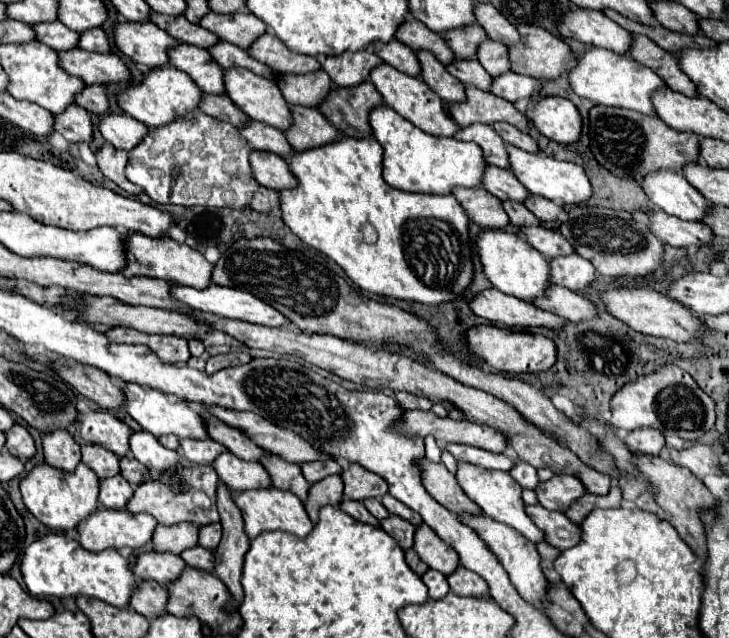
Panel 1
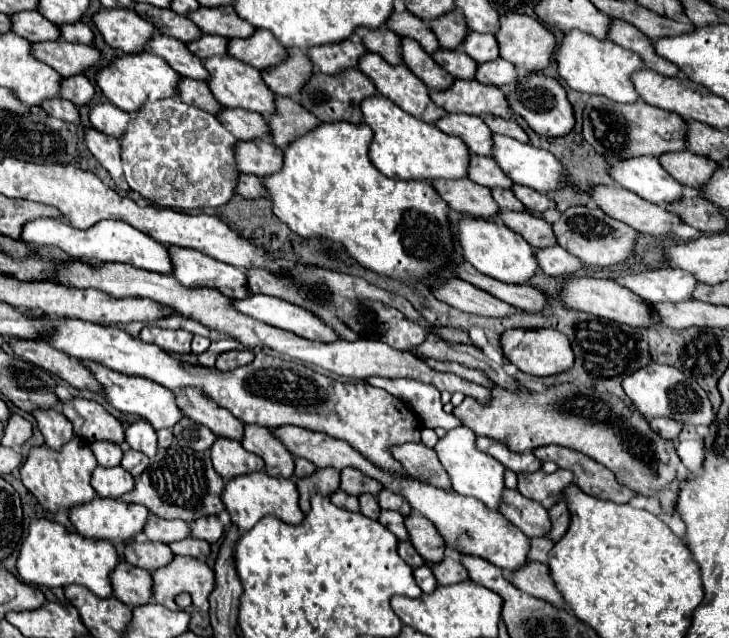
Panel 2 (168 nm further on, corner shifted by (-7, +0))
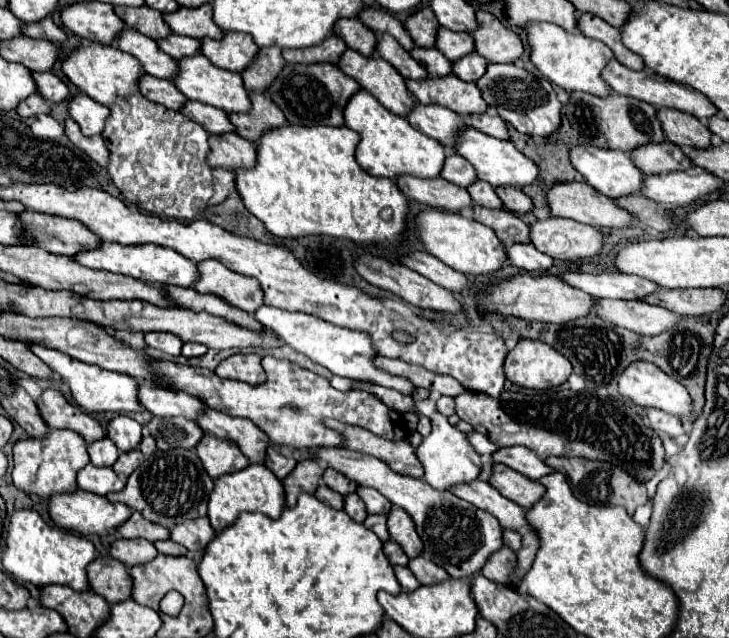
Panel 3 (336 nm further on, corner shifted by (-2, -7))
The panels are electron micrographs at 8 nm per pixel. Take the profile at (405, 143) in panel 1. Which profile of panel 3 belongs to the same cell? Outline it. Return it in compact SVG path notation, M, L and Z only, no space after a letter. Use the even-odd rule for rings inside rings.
M361 89L349 99L349 105L345 107L345 125L361 135L355 159L369 175L387 177L393 181L401 175L413 175L421 179L435 179L441 175L445 163L445 147L439 141L427 137L425 133L413 129L409 121L405 121L405 117L387 111L365 89Z

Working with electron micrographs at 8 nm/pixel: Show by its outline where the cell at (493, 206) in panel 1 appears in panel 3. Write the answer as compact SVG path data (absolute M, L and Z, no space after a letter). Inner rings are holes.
M401 177L397 179L397 187L409 195L413 201L419 201L427 207L441 209L441 211L461 211L465 207L473 207L473 199L469 191L449 181L437 179L419 179L419 177Z

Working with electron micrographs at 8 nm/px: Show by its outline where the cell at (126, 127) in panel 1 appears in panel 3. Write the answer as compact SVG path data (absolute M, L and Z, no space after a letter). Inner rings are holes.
M77 95L69 103L69 115L79 123L83 135L101 135L109 117L109 109L87 95Z

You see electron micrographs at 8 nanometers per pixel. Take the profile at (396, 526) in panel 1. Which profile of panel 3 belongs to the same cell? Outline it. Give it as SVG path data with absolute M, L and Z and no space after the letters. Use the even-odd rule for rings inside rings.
M369 515L363 523L367 529L371 529L383 543L389 541L389 531L387 531L387 515Z

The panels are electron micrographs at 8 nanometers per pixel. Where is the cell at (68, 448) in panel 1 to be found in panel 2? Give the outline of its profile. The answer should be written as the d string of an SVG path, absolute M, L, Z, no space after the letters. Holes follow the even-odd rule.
M34 410L32 416L36 418L38 428L46 438L46 444L54 450L62 448L74 436L70 420L58 410Z

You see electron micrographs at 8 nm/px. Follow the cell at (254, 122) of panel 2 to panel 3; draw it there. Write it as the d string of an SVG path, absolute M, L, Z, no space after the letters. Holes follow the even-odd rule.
M187 101L187 105L181 111L185 113L185 117L189 117L191 121L197 121L205 131L213 135L225 135L235 131L235 125L231 123L229 115L223 109L215 109L199 101Z

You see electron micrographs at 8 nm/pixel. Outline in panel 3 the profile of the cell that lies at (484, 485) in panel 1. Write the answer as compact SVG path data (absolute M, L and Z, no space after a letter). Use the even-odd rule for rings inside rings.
M425 399L425 401L415 401L417 405L417 411L423 413L425 417L431 419L431 425L433 425L433 431L429 437L425 437L421 441L421 445L415 449L423 469L425 469L425 481L439 489L439 491L451 491L453 487L457 485L463 485L463 483L471 483L479 477L481 473L481 455L469 445L469 441L465 439L465 433L457 431L443 413L437 411L437 405L433 399Z

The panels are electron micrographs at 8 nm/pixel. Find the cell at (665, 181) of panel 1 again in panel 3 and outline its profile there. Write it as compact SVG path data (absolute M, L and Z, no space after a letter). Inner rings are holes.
M579 145L571 153L571 161L577 167L577 171L589 181L591 187L601 191L603 195L617 199L617 197L629 197L629 195L639 195L645 183L645 173L637 169L633 159L627 153L621 151L611 151L611 149L597 149L597 147L585 147Z

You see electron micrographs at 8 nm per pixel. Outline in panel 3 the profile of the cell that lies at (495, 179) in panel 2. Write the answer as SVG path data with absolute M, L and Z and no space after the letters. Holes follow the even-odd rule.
M449 153L445 159L441 177L459 185L459 187L469 187L477 181L477 171L473 169L473 165L465 157L461 157L457 153Z

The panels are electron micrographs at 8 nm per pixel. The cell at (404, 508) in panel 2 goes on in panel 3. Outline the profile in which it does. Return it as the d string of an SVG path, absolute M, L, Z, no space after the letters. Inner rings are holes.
M359 487L359 489L357 489L357 495L365 501L369 513L381 513L381 515L387 515L387 513L391 511L391 503L389 503L389 499L385 499L385 497L383 497L381 493L377 493L375 489Z

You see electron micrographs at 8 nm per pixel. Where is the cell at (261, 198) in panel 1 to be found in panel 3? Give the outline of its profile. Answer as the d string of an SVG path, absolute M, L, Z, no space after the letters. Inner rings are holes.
M215 169L213 183L215 183L215 195L211 197L209 205L219 205L235 191L235 173L227 169Z

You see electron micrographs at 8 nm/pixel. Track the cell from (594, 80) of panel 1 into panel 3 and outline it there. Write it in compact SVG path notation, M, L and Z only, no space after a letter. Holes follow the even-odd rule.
M533 23L525 29L531 45L531 61L553 85L565 91L585 91L597 97L609 97L613 93L601 77L601 71L615 59L613 51L605 43L593 41L579 31L565 31L553 23Z

